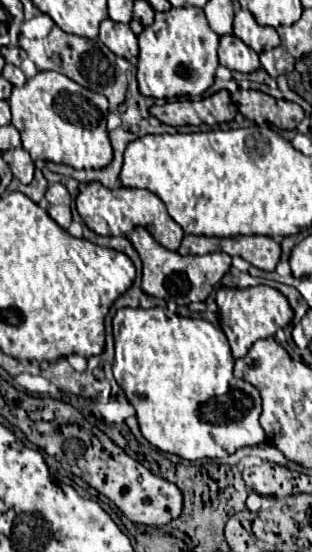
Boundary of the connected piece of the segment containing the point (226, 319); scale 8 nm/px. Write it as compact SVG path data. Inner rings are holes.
M252 286L252 288L218 288L216 292L216 304L218 304L218 316L220 326L230 342L232 356L236 360L244 358L250 350L250 346L260 338L270 338L276 334L278 328L284 328L290 324L294 312L288 304L288 300L270 286Z

